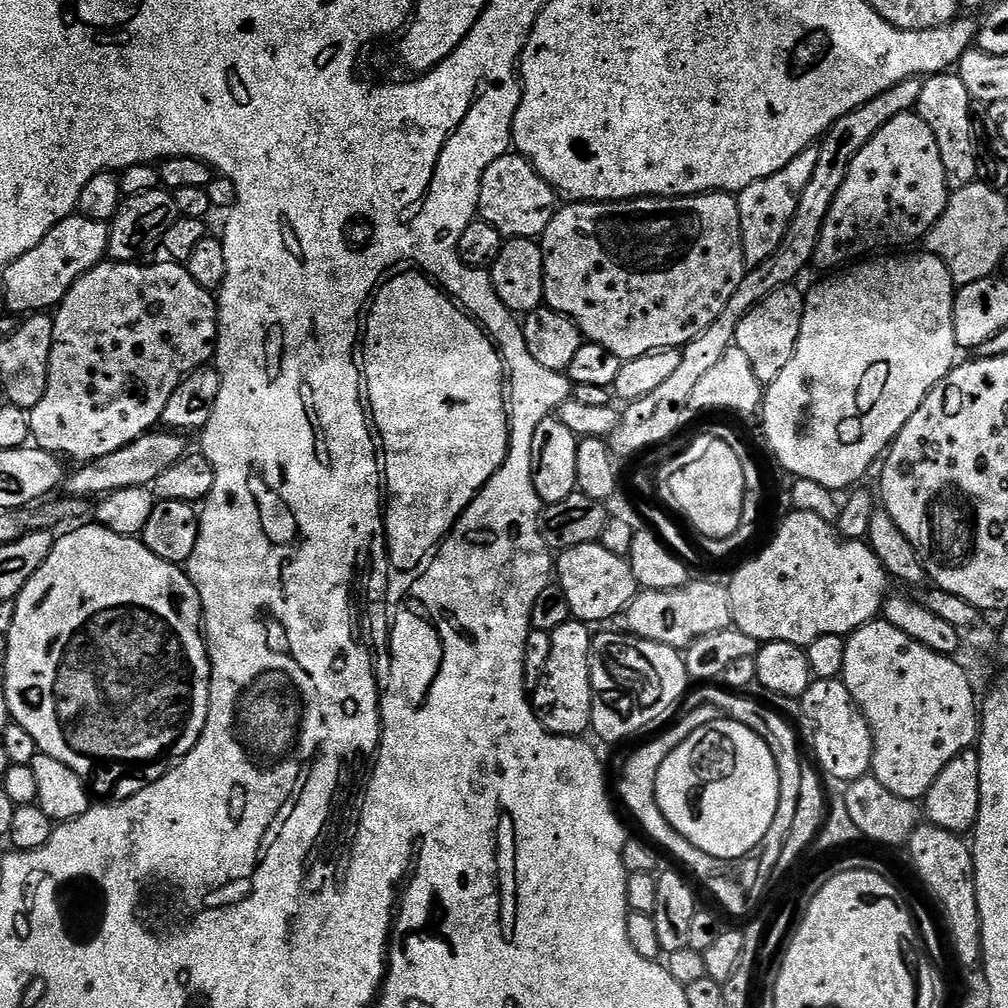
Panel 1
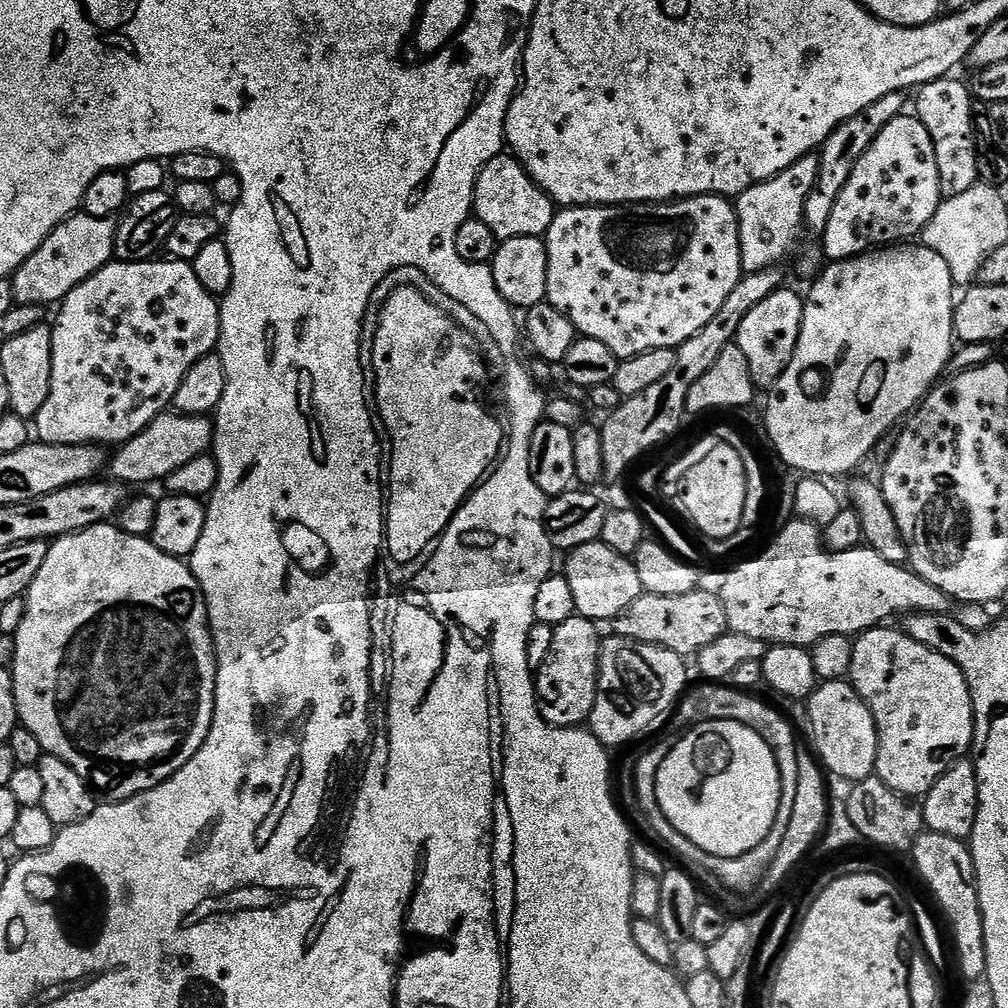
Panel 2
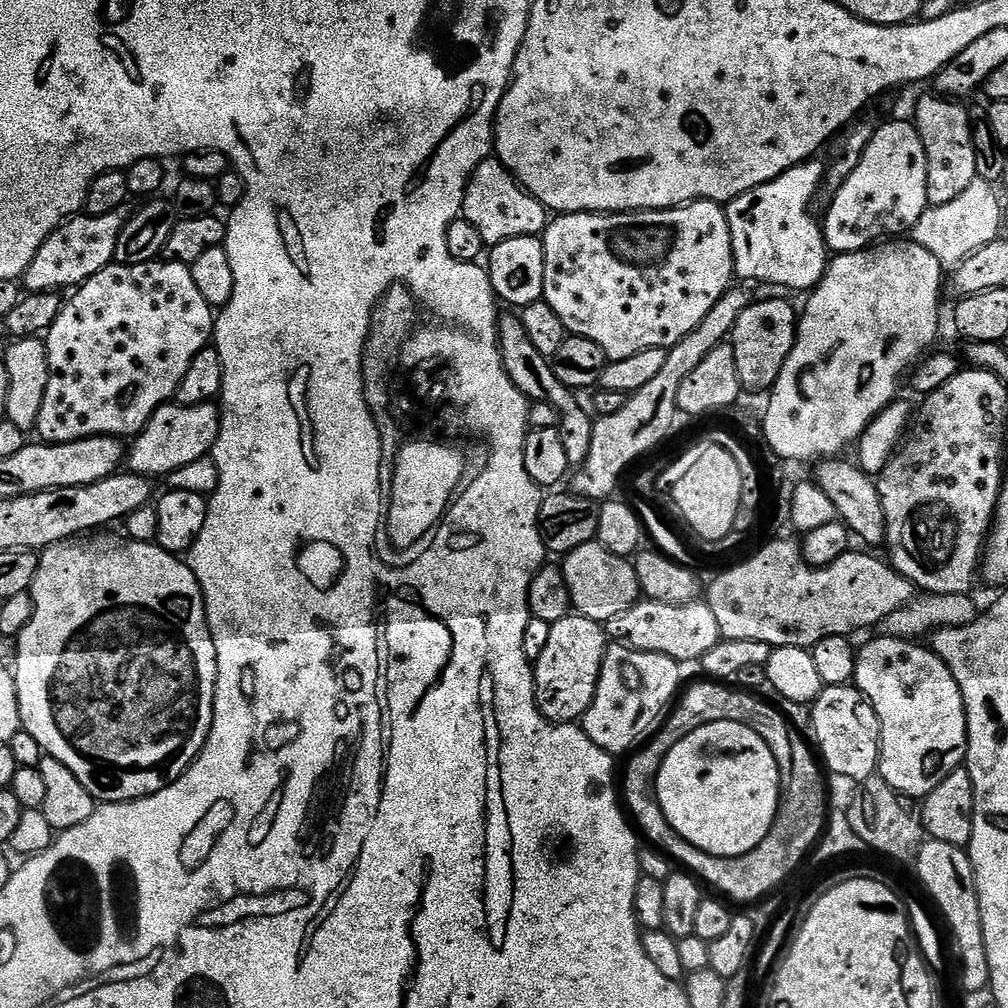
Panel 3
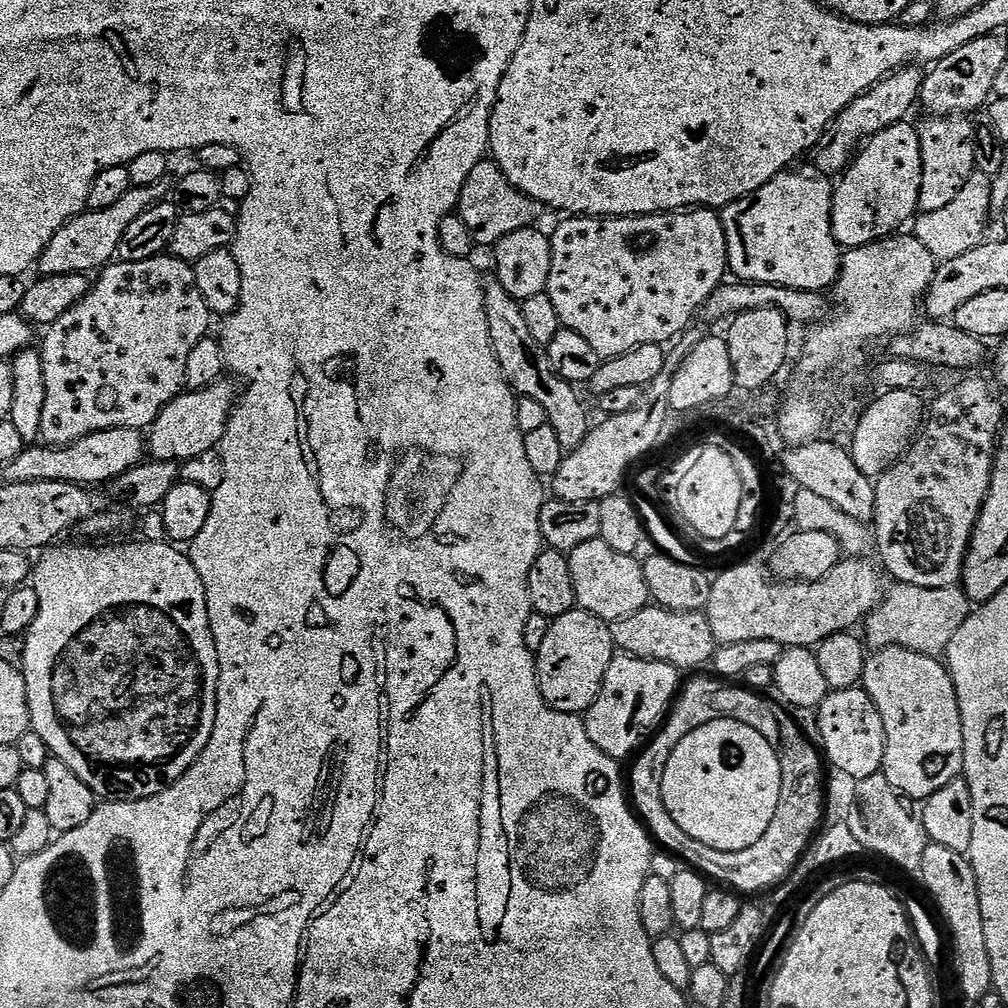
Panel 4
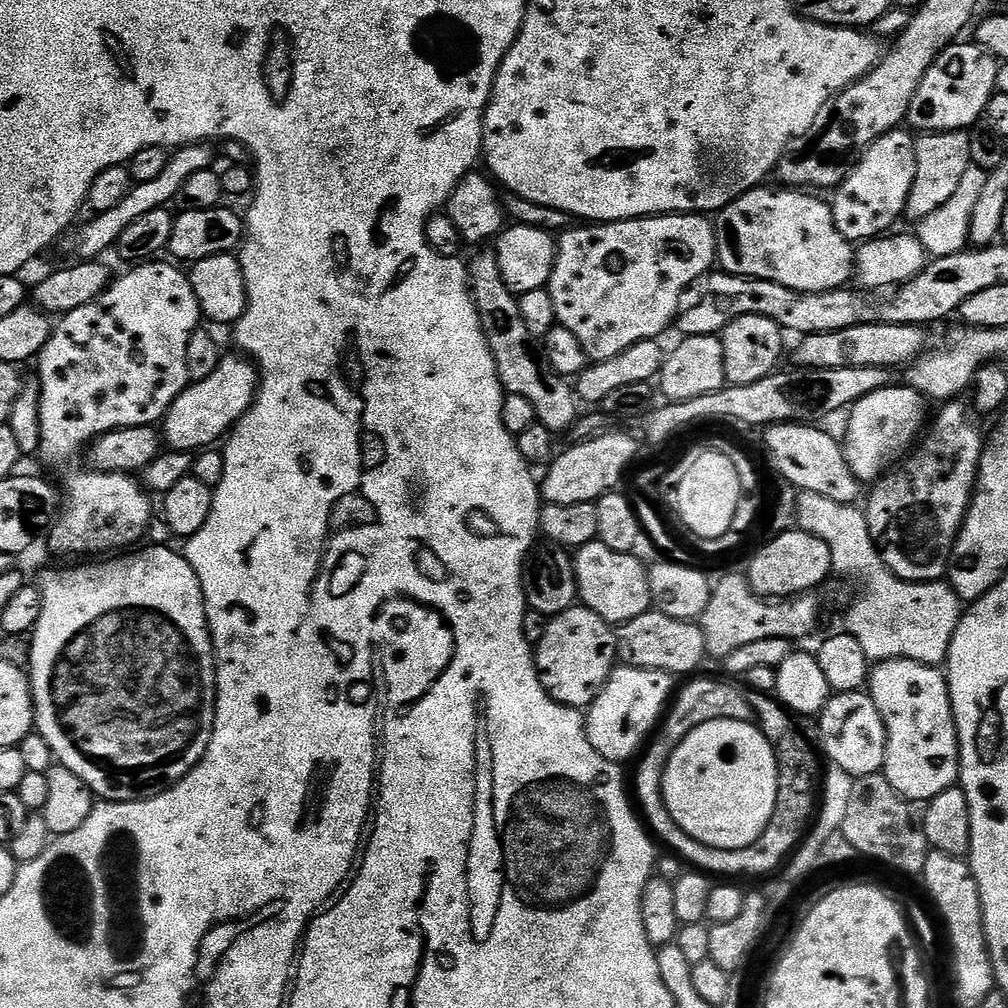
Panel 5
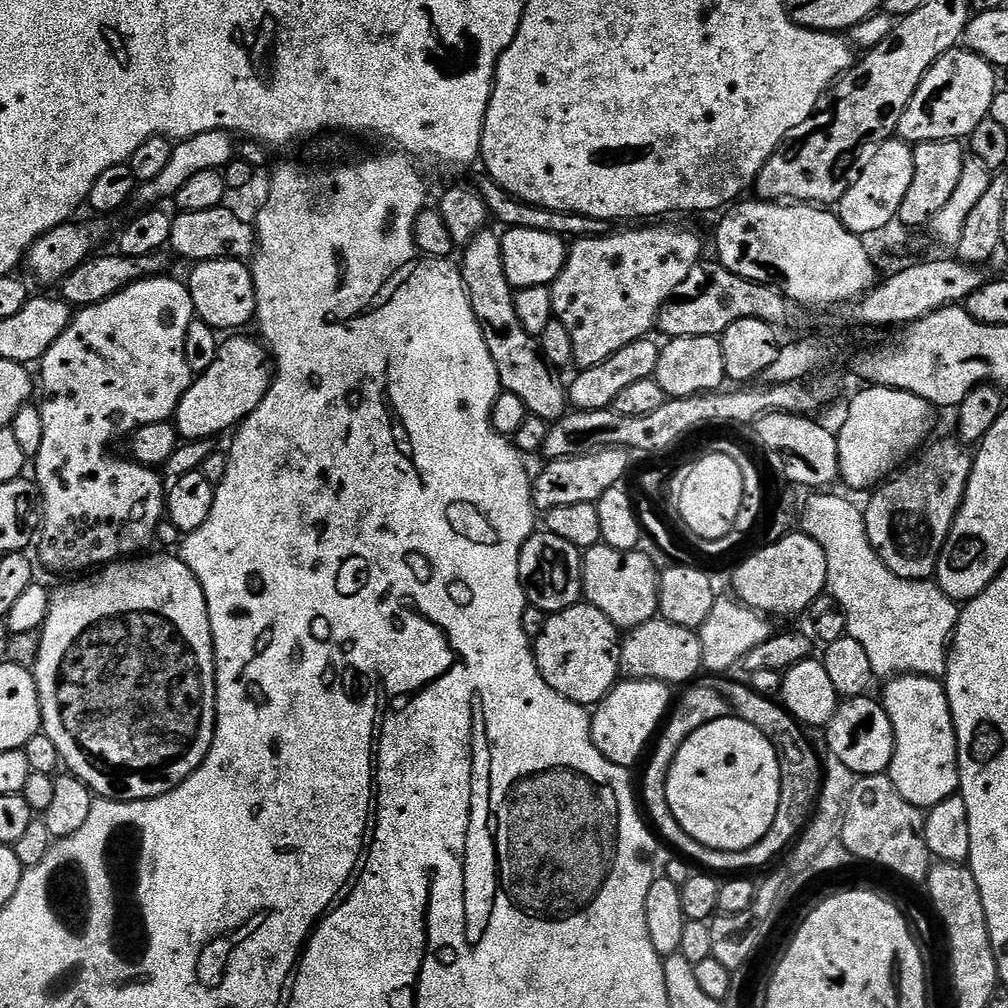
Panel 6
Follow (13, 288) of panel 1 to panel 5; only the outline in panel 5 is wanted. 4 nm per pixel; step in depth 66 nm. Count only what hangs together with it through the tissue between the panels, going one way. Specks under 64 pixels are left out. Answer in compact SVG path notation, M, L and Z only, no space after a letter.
M208 142L199 144L185 144L182 148L177 148L169 155L166 162L166 170L158 174L158 178L153 178L151 182L133 183L132 189L114 206L114 210L106 210L93 215L93 220L88 220L84 225L81 223L75 229L76 232L76 252L80 260L94 260L103 257L103 252L115 249L118 238L126 226L131 226L133 222L142 218L142 214L150 214L150 210L158 210L171 205L176 196L180 193L181 186L186 182L186 178L198 174L198 170L212 168L212 148L213 145Z

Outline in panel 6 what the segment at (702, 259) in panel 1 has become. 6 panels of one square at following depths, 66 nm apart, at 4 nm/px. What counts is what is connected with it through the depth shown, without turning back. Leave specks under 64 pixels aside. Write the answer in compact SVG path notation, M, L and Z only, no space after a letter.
M636 228L633 232L614 232L577 239L569 247L564 269L550 285L553 313L558 314L562 326L570 333L570 342L574 342L572 359L580 370L598 366L635 340L645 339L651 333L648 331L657 327L665 304L679 293L690 272L702 260L699 238L684 228Z

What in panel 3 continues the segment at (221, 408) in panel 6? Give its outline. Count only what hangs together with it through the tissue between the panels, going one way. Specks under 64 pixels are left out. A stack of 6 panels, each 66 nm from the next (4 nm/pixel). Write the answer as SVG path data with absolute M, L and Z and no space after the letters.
M215 403L163 404L148 424L139 433L140 436L126 452L126 464L131 471L149 478L166 478L174 470L186 466L189 462L198 462L198 458L209 455L216 445L220 429L220 409Z

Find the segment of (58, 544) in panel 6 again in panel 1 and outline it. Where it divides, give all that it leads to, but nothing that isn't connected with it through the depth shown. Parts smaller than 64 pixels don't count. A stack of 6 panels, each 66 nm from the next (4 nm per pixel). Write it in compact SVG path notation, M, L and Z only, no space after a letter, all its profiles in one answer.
M101 262L95 268L91 268L82 278L78 278L78 282L74 282L74 286L66 294L66 298L55 309L52 325L54 326L54 334L52 335L52 349L50 350L50 370L48 371L48 381L46 382L46 394L42 394L42 402L38 402L38 406L30 409L32 418L32 435L35 447L45 448L47 452L59 453L60 448L92 448L96 444L96 440L104 440L107 436L124 436L120 438L135 438L137 436L145 436L147 432L153 431L161 423L164 411L166 410L166 402L170 402L170 394L174 394L174 390L180 385L181 380L196 368L203 368L213 359L214 349L216 347L216 309L218 300L213 293L208 292L202 286L198 286L198 282L194 282L194 278L190 278L187 267L180 262L163 262L164 264L144 264L145 262Z

